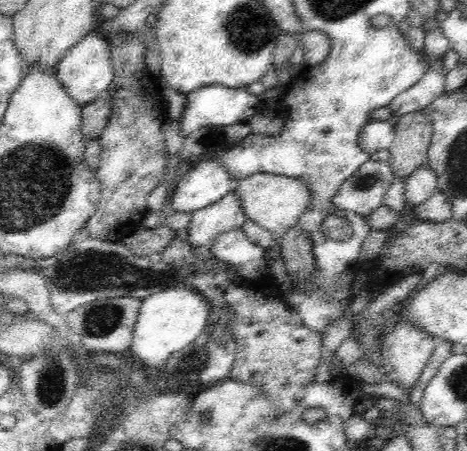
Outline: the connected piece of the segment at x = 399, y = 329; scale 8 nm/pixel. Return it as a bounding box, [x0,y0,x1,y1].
[380,321,437,391]

